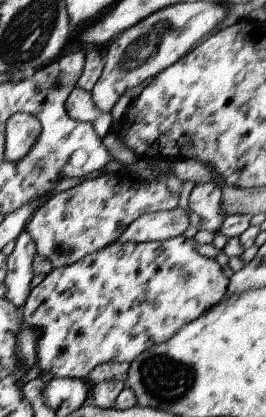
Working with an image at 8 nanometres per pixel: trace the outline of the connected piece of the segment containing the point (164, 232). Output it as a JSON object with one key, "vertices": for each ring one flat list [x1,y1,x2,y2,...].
{"vertices":[[178,206,170,211,144,213,132,221,131,225,128,225,126,231,118,237,117,242,166,241,166,239,183,235,189,224,188,213]]}

